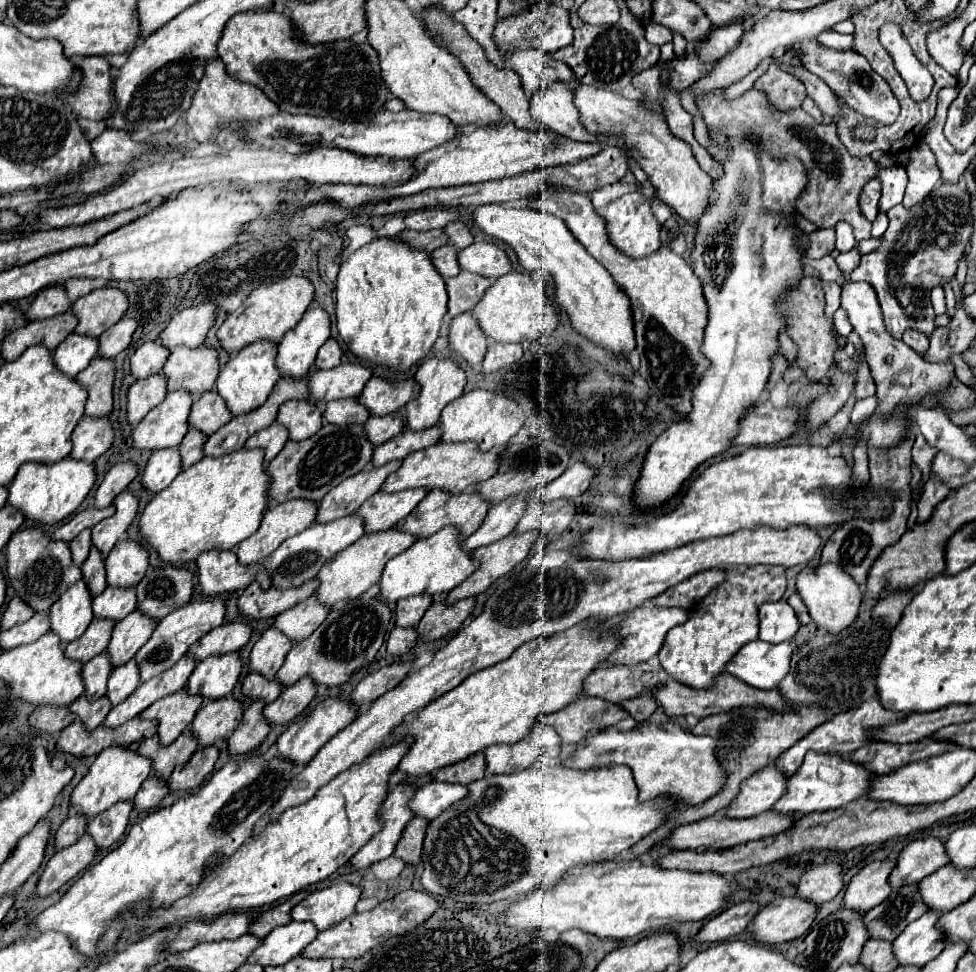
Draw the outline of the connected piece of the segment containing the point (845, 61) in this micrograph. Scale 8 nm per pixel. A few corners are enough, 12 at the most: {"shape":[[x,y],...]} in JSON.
{"shape":[[798,44],[804,66],[848,108],[894,124],[900,104],[854,50]]}

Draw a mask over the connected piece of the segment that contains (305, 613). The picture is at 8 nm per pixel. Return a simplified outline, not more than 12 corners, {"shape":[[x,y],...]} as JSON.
{"shape":[[310,596],[278,614],[272,628],[298,644],[324,622],[328,608]]}

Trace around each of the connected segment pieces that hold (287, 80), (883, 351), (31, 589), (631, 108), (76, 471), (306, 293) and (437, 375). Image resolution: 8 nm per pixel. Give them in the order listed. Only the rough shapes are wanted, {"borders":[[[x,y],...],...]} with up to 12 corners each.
{"borders":[[[232,16],[218,56],[282,112],[364,122],[388,100],[368,42],[308,44]],[[868,282],[842,284],[842,308],[866,346],[876,412],[950,388],[952,362],[930,364],[882,320]],[[40,528],[6,544],[6,574],[34,612],[80,580],[66,542]],[[584,84],[574,106],[588,132],[620,132],[656,196],[692,226],[714,180],[662,114]],[[22,464],[8,506],[52,526],[84,502],[94,464]],[[302,276],[254,290],[218,328],[222,350],[280,342],[312,302]],[[428,358],[414,380],[404,430],[436,424],[444,406],[462,396],[466,374],[448,358]]]}

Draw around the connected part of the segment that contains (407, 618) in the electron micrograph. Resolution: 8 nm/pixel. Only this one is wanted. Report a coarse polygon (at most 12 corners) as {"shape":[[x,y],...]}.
{"shape":[[410,596],[396,604],[396,626],[412,628],[432,596]]}

